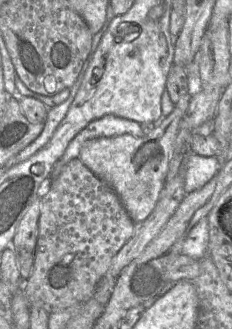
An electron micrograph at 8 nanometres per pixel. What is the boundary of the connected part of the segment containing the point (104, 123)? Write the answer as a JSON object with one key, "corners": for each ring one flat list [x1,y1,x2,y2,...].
{"corners":[[105,115,99,119,91,121,70,141,64,154,54,165,49,181,53,181,69,161,79,157,81,147,88,140,100,137,114,137,124,134,129,134,134,137,145,136,141,124,133,120,114,115]]}

